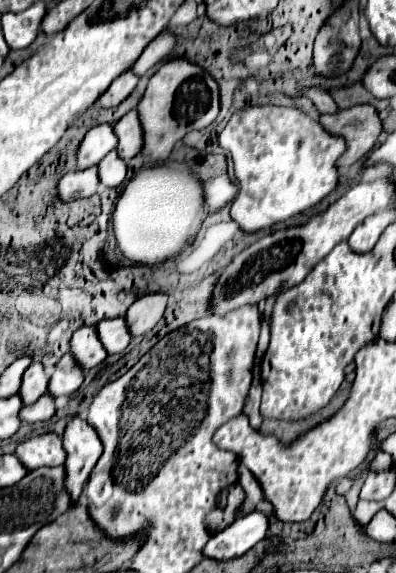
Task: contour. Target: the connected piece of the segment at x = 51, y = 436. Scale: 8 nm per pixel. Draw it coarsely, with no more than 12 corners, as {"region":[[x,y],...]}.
{"region":[[54,431],[26,439],[16,457],[28,467],[54,467],[66,459]]}

